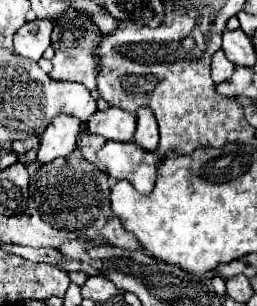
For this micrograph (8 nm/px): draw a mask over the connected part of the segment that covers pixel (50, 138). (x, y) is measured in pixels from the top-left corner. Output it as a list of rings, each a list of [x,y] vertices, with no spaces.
[[[56,117],[42,133],[42,143],[38,149],[38,161],[50,163],[58,157],[68,157],[76,149],[80,121],[76,117]]]

